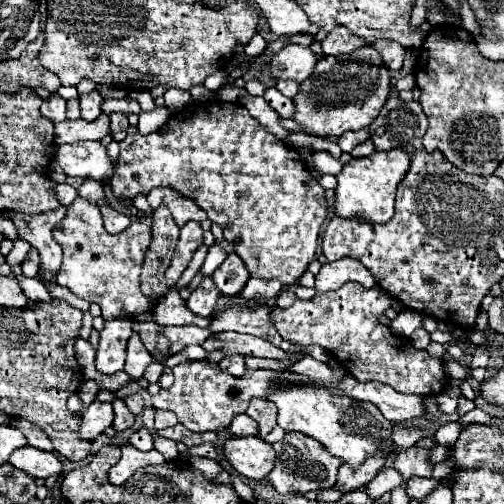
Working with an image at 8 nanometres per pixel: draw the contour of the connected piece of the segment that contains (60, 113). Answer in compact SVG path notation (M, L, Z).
M53 93L53 95L55 95L55 97L47 99L47 101L41 105L41 113L43 113L47 119L51 119L53 123L65 121L65 99L59 97L57 93Z

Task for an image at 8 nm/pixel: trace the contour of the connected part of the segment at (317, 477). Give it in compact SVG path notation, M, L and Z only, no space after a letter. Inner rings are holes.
M285 433L285 437L277 443L273 443L273 449L277 453L275 467L267 475L267 481L273 485L277 495L305 495L309 491L321 491L331 489L337 479L337 469L341 461L325 451L325 447L303 433Z

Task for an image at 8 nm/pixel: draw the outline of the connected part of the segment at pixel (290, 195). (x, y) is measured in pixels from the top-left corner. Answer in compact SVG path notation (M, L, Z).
M211 99L211 101L205 101L205 103L191 103L189 107L185 107L181 113L175 113L169 117L169 121L155 133L151 135L127 135L123 141L121 141L121 153L119 153L119 159L117 159L117 167L115 167L115 175L111 179L111 187L113 187L113 193L117 197L123 197L123 199L133 199L135 195L143 193L147 195L153 187L173 187L175 191L179 191L181 195L193 199L207 215L213 223L221 225L223 227L223 233L225 233L225 239L233 245L235 253L243 259L247 271L251 277L259 277L259 279L277 279L281 281L285 287L289 285L295 285L299 281L299 277L303 275L303 271L307 269L309 261L315 257L315 251L317 251L317 245L319 245L319 231L321 231L321 225L323 221L327 219L327 203L323 199L325 195L325 189L311 177L307 165L303 163L301 155L297 149L291 149L287 147L279 137L267 133L259 121L255 117L251 117L251 113L245 109L245 107L239 107L239 103L225 103L225 101L217 101L217 99Z

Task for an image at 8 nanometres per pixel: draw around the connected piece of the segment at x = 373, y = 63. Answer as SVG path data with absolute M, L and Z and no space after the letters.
M365 45L363 49L357 49L351 53L351 59L345 63L341 57L325 57L315 65L315 71L301 83L299 95L295 95L295 115L293 119L303 127L303 131L315 135L315 137L341 137L345 131L359 131L363 127L369 127L369 123L379 115L383 109L387 97L389 97L389 85L391 77L385 69L381 55Z

